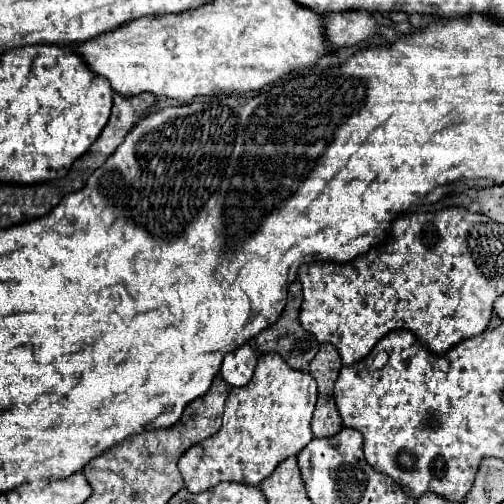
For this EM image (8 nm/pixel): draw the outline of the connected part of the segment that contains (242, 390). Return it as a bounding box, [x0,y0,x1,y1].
[178,353,316,493]

